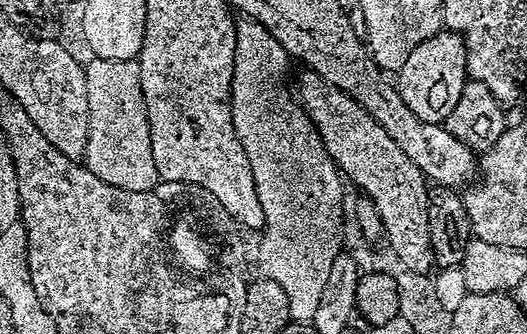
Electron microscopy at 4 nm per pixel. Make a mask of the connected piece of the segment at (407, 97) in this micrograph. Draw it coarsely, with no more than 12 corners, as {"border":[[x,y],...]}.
{"border":[[440,31],[409,51],[397,88],[417,119],[446,122],[467,48]]}

